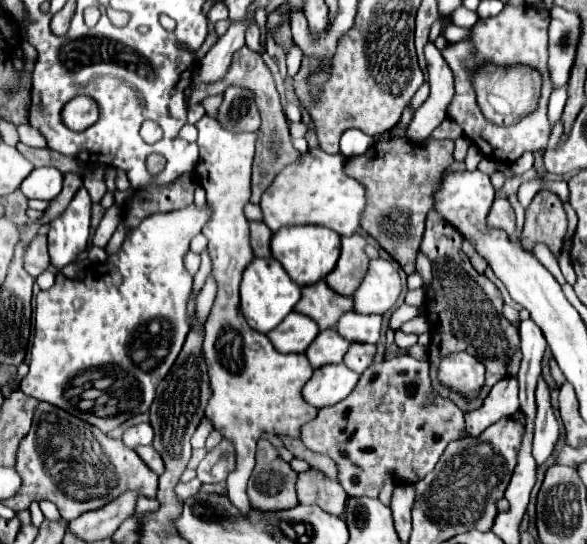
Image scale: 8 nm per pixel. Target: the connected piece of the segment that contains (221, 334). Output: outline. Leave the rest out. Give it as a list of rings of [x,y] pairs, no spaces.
[[[204,116],[196,128],[200,146],[196,176],[208,194],[208,202],[214,204],[212,220],[202,228],[202,234],[208,238],[212,278],[218,284],[218,294],[206,320],[206,334],[202,342],[202,356],[208,366],[212,392],[206,406],[206,416],[214,422],[214,428],[234,444],[236,468],[226,478],[226,490],[232,504],[246,514],[250,508],[246,484],[254,470],[254,454],[260,434],[268,432],[274,436],[298,438],[302,424],[316,416],[314,406],[304,402],[300,394],[312,376],[312,366],[304,354],[276,352],[270,340],[252,330],[240,312],[238,286],[244,268],[254,258],[250,248],[248,220],[242,208],[250,200],[250,172],[256,134],[228,132],[210,116]]]

